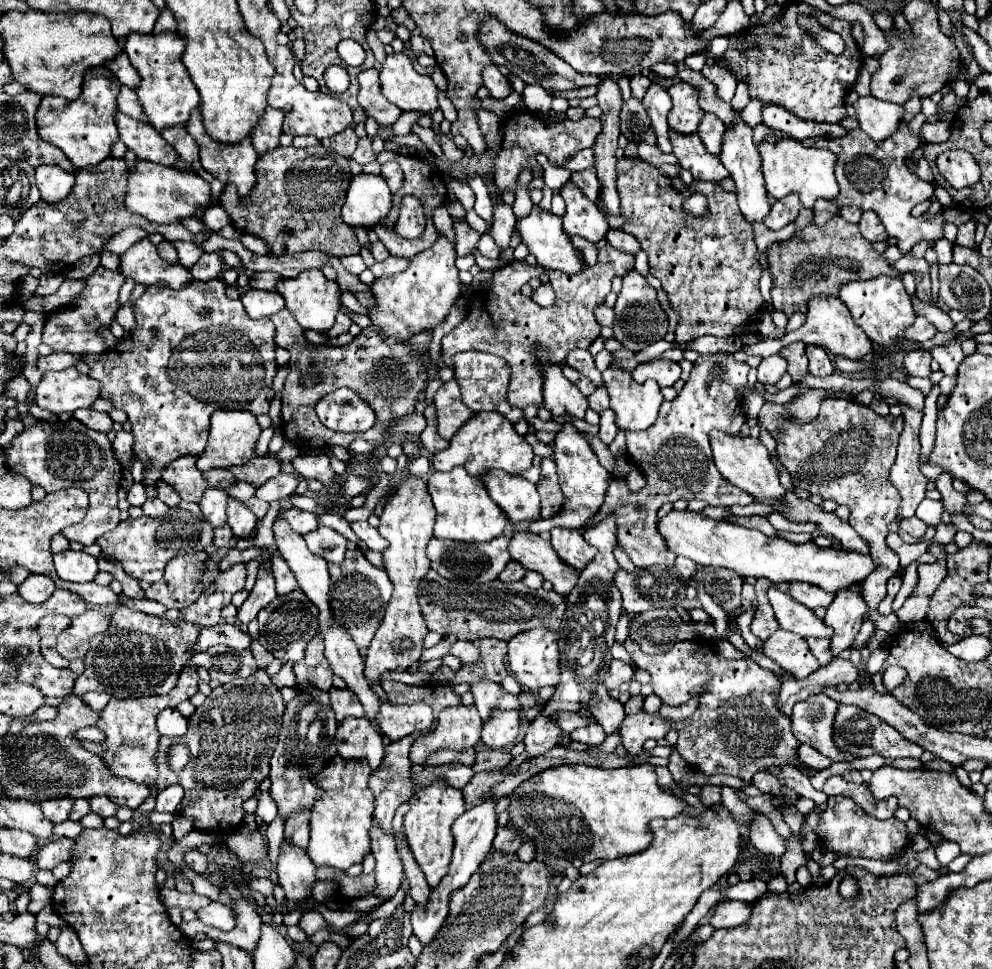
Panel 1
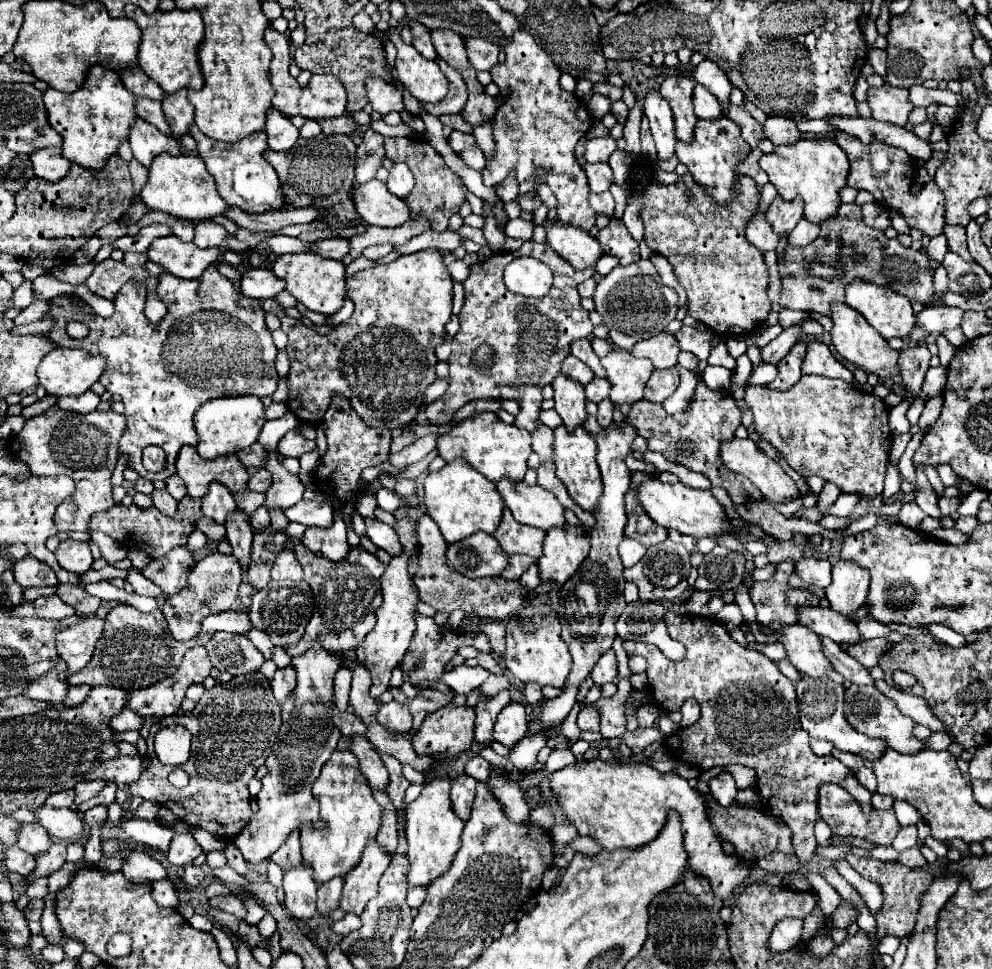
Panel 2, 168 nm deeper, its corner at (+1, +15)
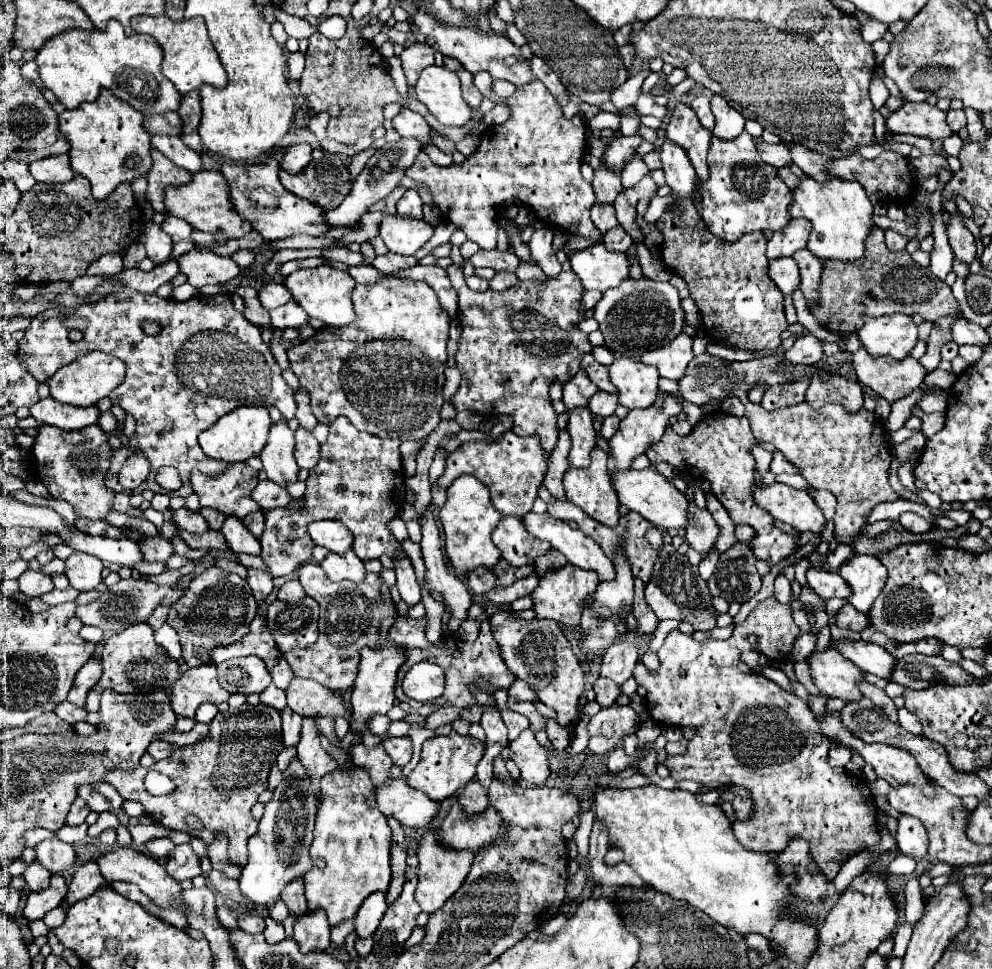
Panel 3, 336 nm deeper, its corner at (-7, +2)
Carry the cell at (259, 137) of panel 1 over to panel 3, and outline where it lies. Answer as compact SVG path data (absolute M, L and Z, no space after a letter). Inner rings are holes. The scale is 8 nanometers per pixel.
M295 144L287 148L281 160L281 168L289 174L299 174L311 162L311 152L313 148L309 144Z

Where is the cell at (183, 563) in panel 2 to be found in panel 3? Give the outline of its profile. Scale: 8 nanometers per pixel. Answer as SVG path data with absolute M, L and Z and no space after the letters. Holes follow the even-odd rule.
M129 578L129 580L121 580L115 586L109 586L107 592L101 598L97 598L95 602L85 604L85 606L77 606L75 616L87 626L101 628L105 634L117 634L117 632L123 632L131 624L145 622L157 606L161 606L161 604L171 606L173 602L177 602L181 598L181 594L183 594L183 590L181 590L179 582L175 586L159 586L153 582Z

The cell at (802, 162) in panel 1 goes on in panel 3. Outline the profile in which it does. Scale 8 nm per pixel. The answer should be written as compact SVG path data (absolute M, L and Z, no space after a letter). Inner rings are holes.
M801 178L799 188L793 190L793 204L789 206L791 218L805 218L811 226L807 250L819 260L859 260L865 256L865 240L873 230L873 204L859 186L859 182L831 180L829 184L817 184L813 178Z

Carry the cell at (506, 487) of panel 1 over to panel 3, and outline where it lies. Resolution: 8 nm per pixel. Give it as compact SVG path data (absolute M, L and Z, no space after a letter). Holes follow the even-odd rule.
M525 514L523 524L531 534L535 534L541 540L547 540L553 548L565 554L569 564L579 566L583 570L593 570L601 582L613 580L615 578L615 566L613 562L605 556L601 546L587 538L581 530L569 528L567 522L557 520L549 514Z

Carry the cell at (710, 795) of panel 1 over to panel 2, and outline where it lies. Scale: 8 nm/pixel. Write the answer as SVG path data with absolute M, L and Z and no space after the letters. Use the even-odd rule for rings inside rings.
M719 773L709 781L709 791L721 805L731 805L737 795L737 785L729 773Z

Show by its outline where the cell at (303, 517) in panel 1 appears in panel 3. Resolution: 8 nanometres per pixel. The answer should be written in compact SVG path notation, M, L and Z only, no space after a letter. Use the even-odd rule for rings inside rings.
M321 520L309 526L309 534L317 546L323 546L335 554L343 554L353 546L353 534L337 520Z

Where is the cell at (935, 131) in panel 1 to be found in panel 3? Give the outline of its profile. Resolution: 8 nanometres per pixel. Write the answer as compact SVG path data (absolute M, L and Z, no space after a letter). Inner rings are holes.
M949 110L947 112L947 122L957 132L959 128L965 126L965 112L963 110Z

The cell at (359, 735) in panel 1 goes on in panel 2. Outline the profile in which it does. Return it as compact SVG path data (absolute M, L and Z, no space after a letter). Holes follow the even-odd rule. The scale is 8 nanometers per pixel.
M351 735L349 737L349 751L357 755L359 759L359 767L363 771L363 775L367 777L369 785L373 789L381 789L387 791L387 783L389 783L389 773L379 757L379 753L375 753L375 747L371 745L371 741L363 735Z

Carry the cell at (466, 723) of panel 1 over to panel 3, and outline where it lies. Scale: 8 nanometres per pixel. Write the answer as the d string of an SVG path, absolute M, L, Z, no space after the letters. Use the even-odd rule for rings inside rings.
M451 732L449 736L435 736L423 742L419 764L407 776L407 784L415 790L425 792L431 800L437 800L437 802L445 800L475 778L475 768L481 756L483 756L483 744L475 738L459 736L457 732Z

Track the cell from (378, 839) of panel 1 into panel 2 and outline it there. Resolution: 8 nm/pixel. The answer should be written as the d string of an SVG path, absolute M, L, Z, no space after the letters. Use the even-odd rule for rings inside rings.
M369 839L361 863L355 869L351 869L345 877L339 907L343 911L361 915L365 905L377 895L379 879L383 877L389 863L391 863L391 853L379 849L377 839Z

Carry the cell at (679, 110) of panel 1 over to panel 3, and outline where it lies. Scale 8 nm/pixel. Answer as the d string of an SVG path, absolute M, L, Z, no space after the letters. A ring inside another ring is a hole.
M679 102L671 110L669 126L665 128L665 138L671 140L673 144L681 146L693 164L699 182L707 180L709 168L707 168L707 146L711 142L711 132L699 124L695 118L695 112L691 106Z

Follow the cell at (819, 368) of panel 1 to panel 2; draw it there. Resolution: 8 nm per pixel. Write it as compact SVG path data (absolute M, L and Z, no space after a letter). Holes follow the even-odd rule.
M817 339L807 343L807 355L803 361L803 373L807 375L823 375L823 377L835 377L851 383L853 373L841 365L829 351L829 347Z

